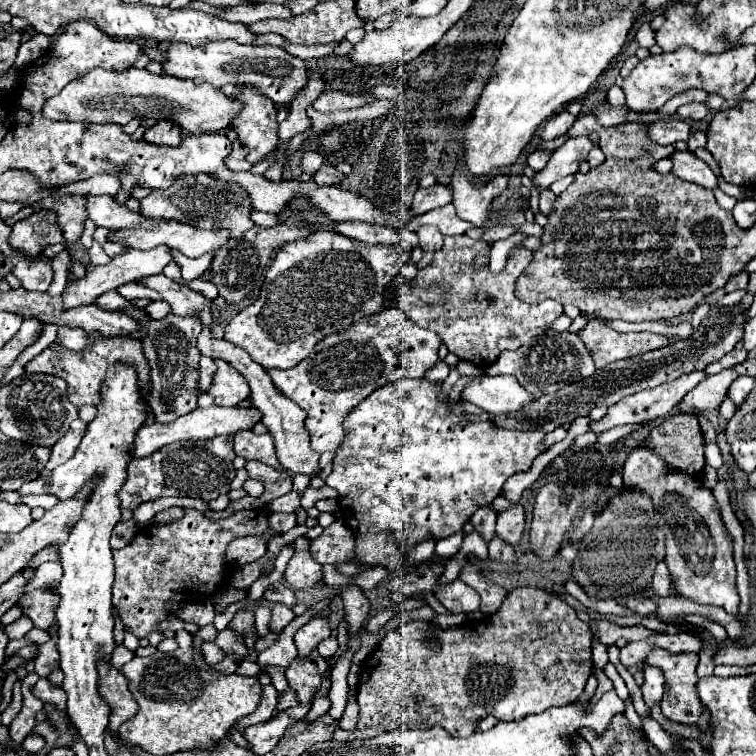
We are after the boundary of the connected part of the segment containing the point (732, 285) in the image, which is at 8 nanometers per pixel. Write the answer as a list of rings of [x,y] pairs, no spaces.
[[[740,271],[736,275],[732,275],[732,279],[726,283],[726,293],[730,291],[736,291],[736,289],[746,289],[748,287],[748,273],[746,271]]]

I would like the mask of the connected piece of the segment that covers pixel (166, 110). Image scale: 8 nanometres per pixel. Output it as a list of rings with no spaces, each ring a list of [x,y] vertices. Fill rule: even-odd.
[[[96,67],[86,75],[68,83],[58,95],[50,97],[42,115],[52,121],[90,121],[90,123],[114,123],[126,125],[132,119],[154,119],[172,121],[188,133],[220,133],[232,125],[242,103],[236,97],[224,95],[212,85],[196,85],[176,77],[152,75],[146,69],[130,67],[128,71],[106,71]]]

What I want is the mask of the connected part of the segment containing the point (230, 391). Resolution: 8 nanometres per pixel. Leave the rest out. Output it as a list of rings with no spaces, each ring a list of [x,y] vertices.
[[[216,361],[218,371],[214,375],[214,383],[210,387],[210,395],[216,399],[216,405],[224,407],[236,407],[238,403],[246,401],[250,397],[250,387],[238,371],[228,367],[226,361]]]

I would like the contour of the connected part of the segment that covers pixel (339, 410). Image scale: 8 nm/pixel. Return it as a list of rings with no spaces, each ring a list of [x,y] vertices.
[[[388,307],[376,315],[366,315],[340,333],[324,337],[316,343],[312,355],[296,367],[286,371],[272,369],[268,373],[286,397],[306,411],[306,429],[310,431],[312,449],[316,453],[334,453],[344,441],[346,433],[342,421],[352,407],[362,403],[378,387],[404,377],[422,377],[439,360],[440,345],[442,341],[434,331],[418,327],[402,313],[402,309]]]

